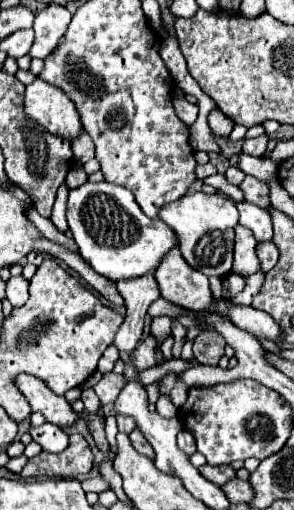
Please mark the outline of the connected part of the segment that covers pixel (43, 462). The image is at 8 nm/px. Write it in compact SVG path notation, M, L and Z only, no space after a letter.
M72 434L70 444L60 454L42 452L28 460L22 478L38 478L38 476L62 476L76 478L78 474L86 474L92 470L92 452L88 450L88 442L82 434Z

